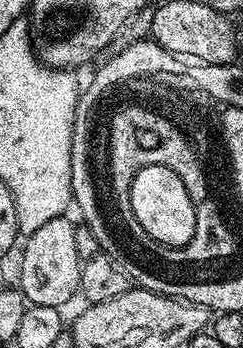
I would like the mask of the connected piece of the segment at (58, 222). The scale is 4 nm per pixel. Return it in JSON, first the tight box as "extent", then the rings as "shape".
{"extent":[18,215,83,307],"shape":[[[63,215],[44,223],[37,231],[32,231],[25,238],[26,246],[22,249],[22,266],[18,269],[18,281],[22,294],[26,296],[31,306],[40,307],[63,307],[68,299],[79,292],[80,271],[82,270],[83,259],[76,251],[76,225],[69,221],[69,216]]]}

